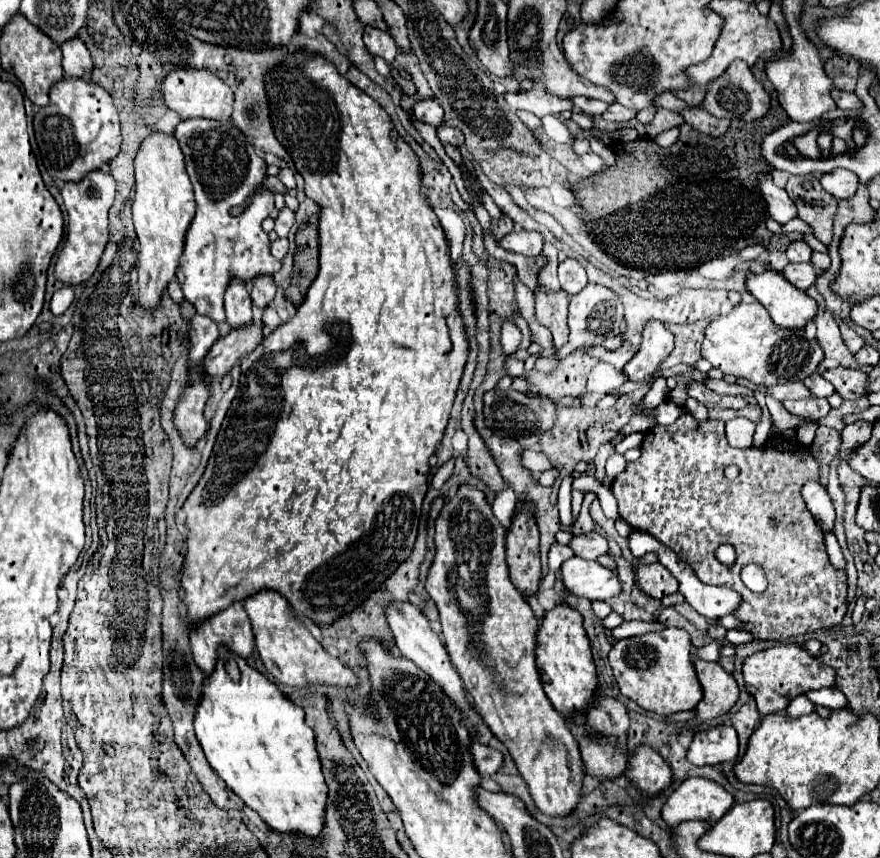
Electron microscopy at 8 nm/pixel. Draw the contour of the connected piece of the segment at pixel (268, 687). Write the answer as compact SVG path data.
M220 649L218 665L204 683L204 697L198 705L194 721L196 737L204 749L210 767L222 777L228 789L236 797L240 797L246 807L254 809L260 815L260 819L274 831L318 839L324 827L328 785L324 781L322 763L316 751L316 737L314 731L304 721L302 707L286 699L276 685L272 685L260 671L250 667L238 655L234 655L234 659L240 669L240 681L234 683L226 671L224 655L228 655L228 651Z

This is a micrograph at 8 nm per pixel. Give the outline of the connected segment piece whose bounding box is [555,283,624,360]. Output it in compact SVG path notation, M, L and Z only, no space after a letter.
M588 283L578 295L574 295L570 299L570 313L568 313L570 341L564 347L558 349L555 357L560 360L566 355L578 351L578 349L588 349L592 345L600 345L608 337L620 335L622 319L624 319L624 309L622 309L622 303L616 297L616 293L602 287L602 285Z

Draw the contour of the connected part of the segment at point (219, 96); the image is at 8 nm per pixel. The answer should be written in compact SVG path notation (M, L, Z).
M176 69L172 71L162 85L162 95L166 105L180 115L180 119L192 119L192 117L206 117L216 121L228 121L232 117L232 89L220 79L214 77L210 71L194 71L194 69Z

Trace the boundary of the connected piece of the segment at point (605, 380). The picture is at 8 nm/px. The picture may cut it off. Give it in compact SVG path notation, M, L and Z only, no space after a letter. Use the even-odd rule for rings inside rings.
M600 361L599 364L590 371L586 389L586 395L581 399L584 406L596 407L597 402L592 402L591 398L603 398L603 396L611 393L611 391L620 385L622 381L626 381L626 375L613 365Z

